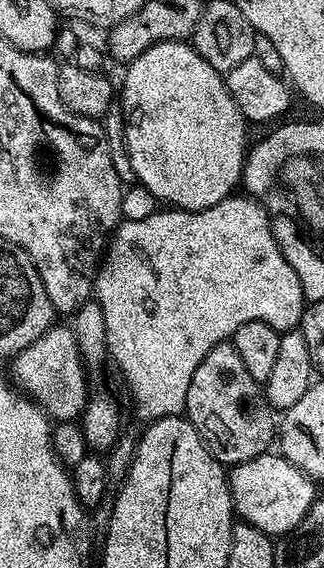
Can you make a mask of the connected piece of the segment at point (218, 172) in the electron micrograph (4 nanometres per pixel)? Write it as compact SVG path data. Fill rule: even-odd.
M185 41L157 42L152 48L148 48L140 56L136 56L133 62L125 67L125 70L126 75L122 78L122 86L120 82L120 101L122 115L126 121L126 151L134 169L135 179L140 185L152 192L152 196L159 203L180 210L207 210L220 204L220 200L231 197L237 191L234 189L239 189L242 180L242 165L246 162L248 153L248 141L246 142L248 123L240 112L236 100L232 100L223 74L216 72L216 68L212 68L212 64L208 64L208 60L204 60L204 56L197 54L193 45L187 44Z

